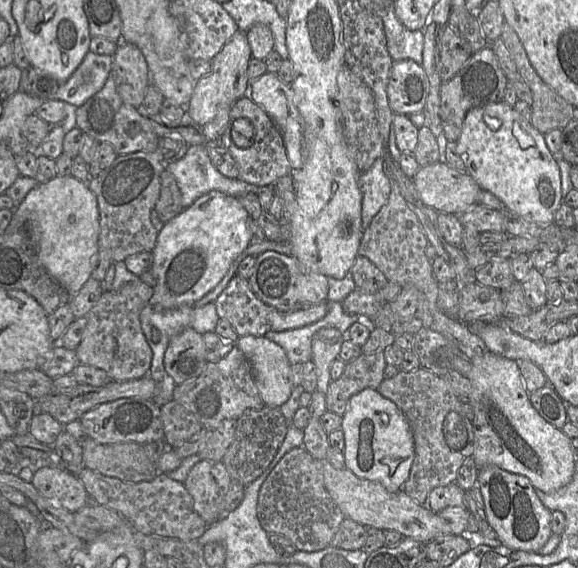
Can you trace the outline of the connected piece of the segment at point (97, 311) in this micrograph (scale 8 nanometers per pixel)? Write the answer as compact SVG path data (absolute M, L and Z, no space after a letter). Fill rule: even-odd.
M141 280L128 282L118 290L102 292L99 300L87 314L87 324L75 350L80 364L94 366L105 371L114 381L134 380L147 376L153 353L142 331L140 314L142 309L149 304L152 295L153 288Z

